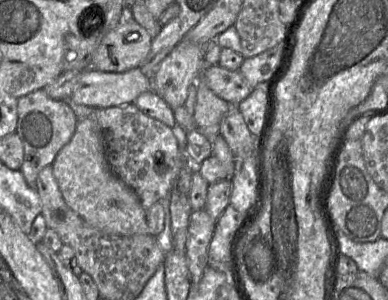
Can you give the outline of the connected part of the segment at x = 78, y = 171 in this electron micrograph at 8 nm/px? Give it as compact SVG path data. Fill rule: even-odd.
M94 119L79 120L70 141L60 150L51 166L66 204L90 226L114 235L149 234L147 211L136 192L109 167L103 132Z

